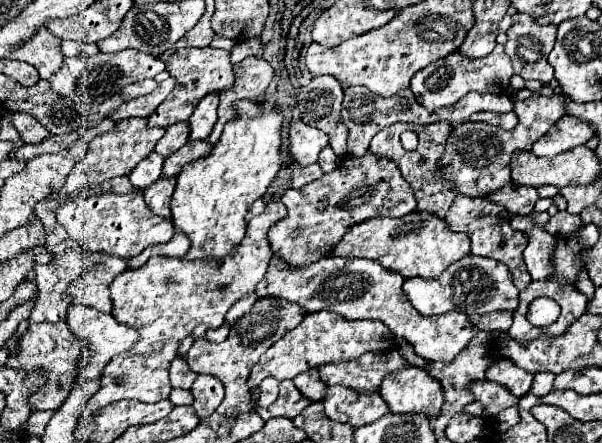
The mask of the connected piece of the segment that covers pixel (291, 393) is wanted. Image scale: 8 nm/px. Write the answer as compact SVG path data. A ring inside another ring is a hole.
M281 380L279 384L279 398L267 406L267 408L261 408L257 406L257 414L263 418L263 420L269 420L269 418L275 418L275 416L285 416L285 418L295 418L299 416L309 404L313 404L313 400L305 398L301 392L297 392L295 384L291 380Z

